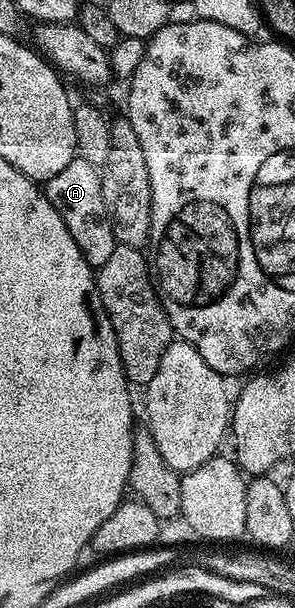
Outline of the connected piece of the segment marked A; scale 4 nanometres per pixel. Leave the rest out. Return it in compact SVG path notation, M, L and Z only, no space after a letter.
M78 155L73 158L59 175L55 175L43 185L45 197L59 211L63 223L67 223L67 231L71 231L71 239L83 251L83 259L94 271L107 263L111 251L118 245L113 228L107 217L107 207L103 207L103 191L101 190L101 170L98 166L87 163Z

